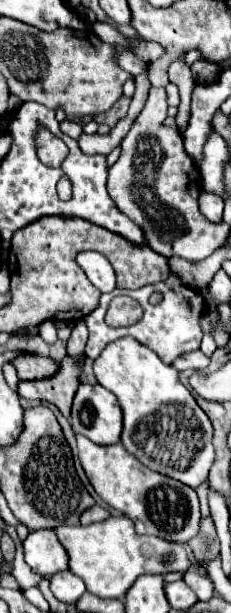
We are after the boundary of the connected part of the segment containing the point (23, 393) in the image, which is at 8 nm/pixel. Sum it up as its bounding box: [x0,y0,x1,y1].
[18,357,78,417]

